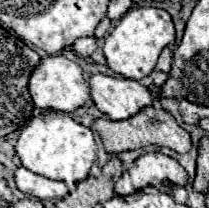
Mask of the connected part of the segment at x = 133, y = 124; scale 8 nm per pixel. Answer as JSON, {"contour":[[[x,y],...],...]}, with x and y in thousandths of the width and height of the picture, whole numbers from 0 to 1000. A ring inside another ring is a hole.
{"contour":[[[708,510],[708,519],[670,529],[651,558],[612,567],[612,577],[574,577],[574,587],[545,587],[498,558],[498,567],[469,567],[440,615],[478,644],[478,663],[498,683],[498,721],[526,740],[574,740],[603,721],[651,721],[651,712],[699,712],[699,702],[794,702],[861,740],[900,731],[919,712],[909,644],[833,577],[833,558],[813,538],[794,538],[766,510]]]}

